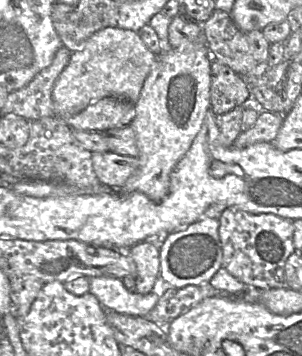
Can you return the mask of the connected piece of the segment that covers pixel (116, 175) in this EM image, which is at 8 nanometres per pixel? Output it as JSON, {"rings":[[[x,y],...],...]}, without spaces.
{"rings":[[[112,151],[92,152],[93,170],[100,183],[110,188],[120,188],[135,173],[137,157],[117,154]]]}

